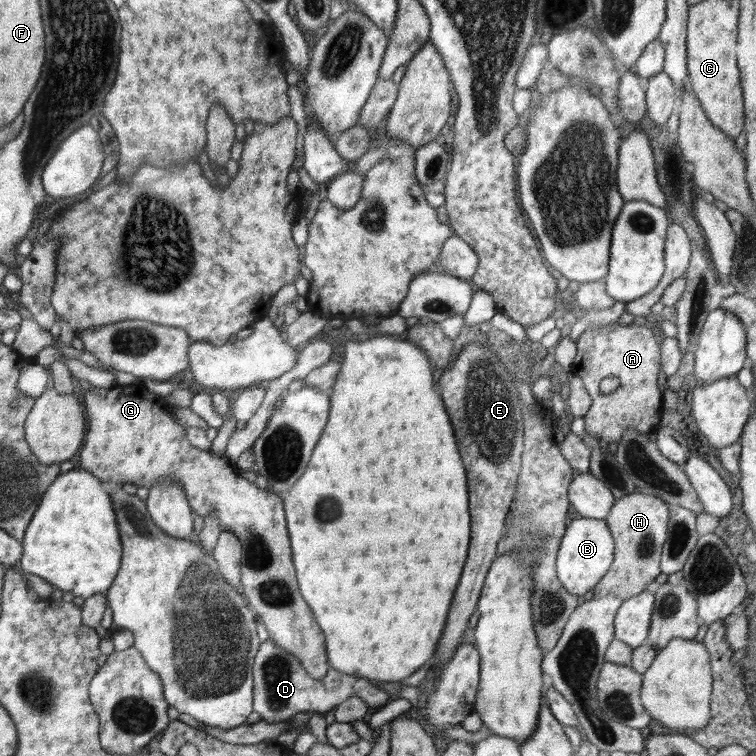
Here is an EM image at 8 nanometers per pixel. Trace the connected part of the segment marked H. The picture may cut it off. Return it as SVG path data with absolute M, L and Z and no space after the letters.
M636 490L632 494L616 498L605 521L615 540L615 551L608 573L593 589L594 599L614 595L622 603L626 603L632 596L640 595L644 589L651 589L655 579L661 574L661 552L667 535L669 504L659 496Z

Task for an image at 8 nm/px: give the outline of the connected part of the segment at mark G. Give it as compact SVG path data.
M138 380L128 385L115 384L109 389L93 386L91 390L78 390L87 424L84 445L78 456L80 468L91 472L102 482L118 482L123 485L131 482L137 487L144 486L148 489L169 476L181 484L190 508L198 516L207 518L209 512L213 510L221 531L231 530L240 539L242 549L240 574L244 588L242 596L246 599L247 606L257 612L261 624L266 627L274 644L296 656L312 678L323 679L330 668L325 638L314 620L310 606L304 602L299 592L282 495L269 488L263 491L254 483L244 479L237 468L224 457L214 457L209 451L194 447L186 438L186 429L173 417L173 410L166 400L145 387L143 381Z

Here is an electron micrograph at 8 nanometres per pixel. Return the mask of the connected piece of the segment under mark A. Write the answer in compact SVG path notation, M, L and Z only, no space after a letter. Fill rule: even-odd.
M620 323L598 324L595 327L587 328L578 337L576 344L577 353L574 359L573 372L583 380L584 386L593 400L590 410L583 416L585 431L598 438L604 445L617 442L629 428L646 435L656 431L664 409L663 394L658 389L657 383L661 368L661 347L652 333L652 329L646 325L639 326L635 323L626 326ZM606 376L617 376L621 385L614 392L602 394L598 385Z

